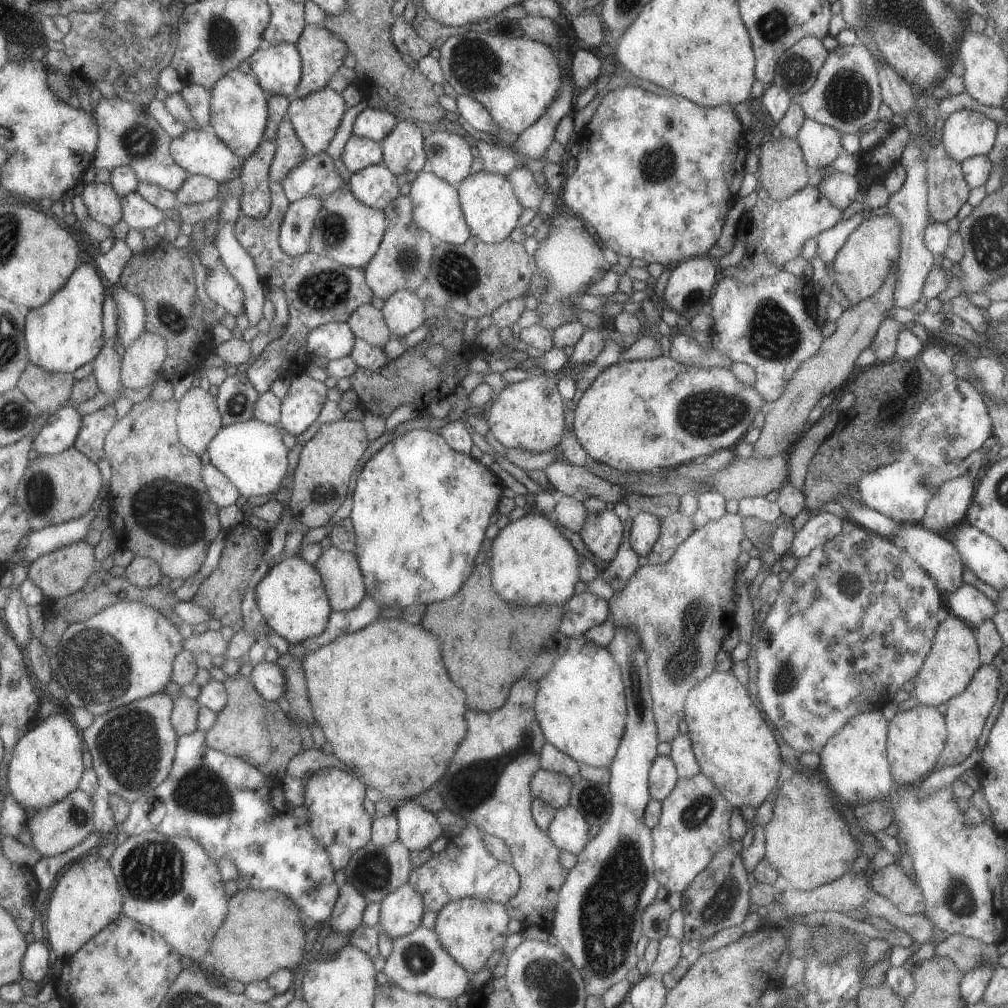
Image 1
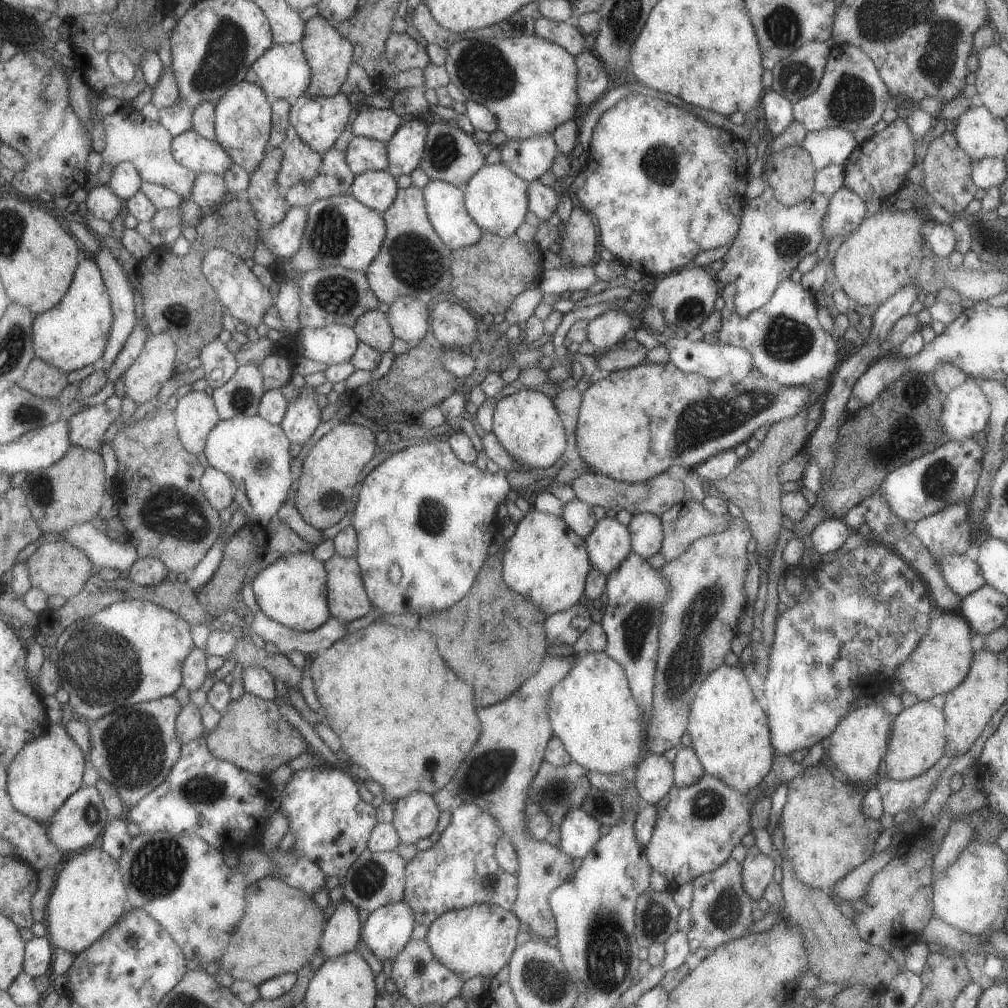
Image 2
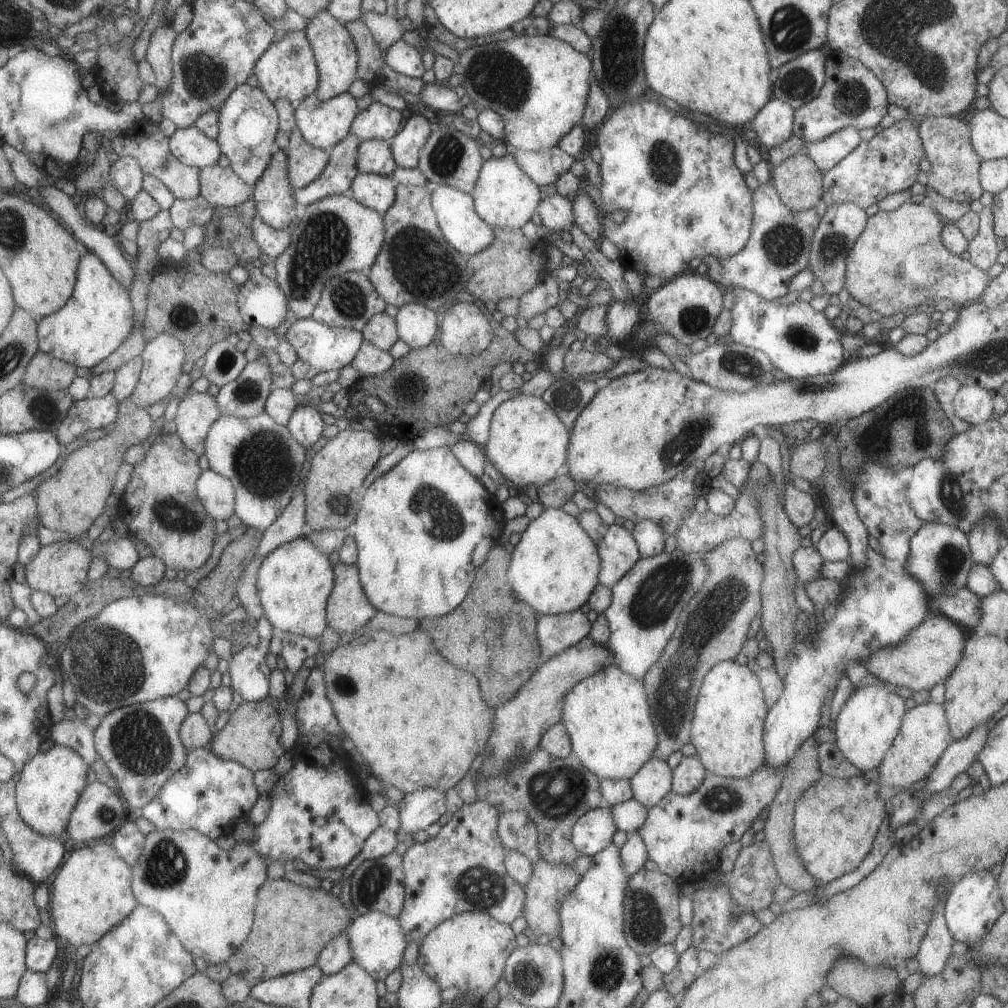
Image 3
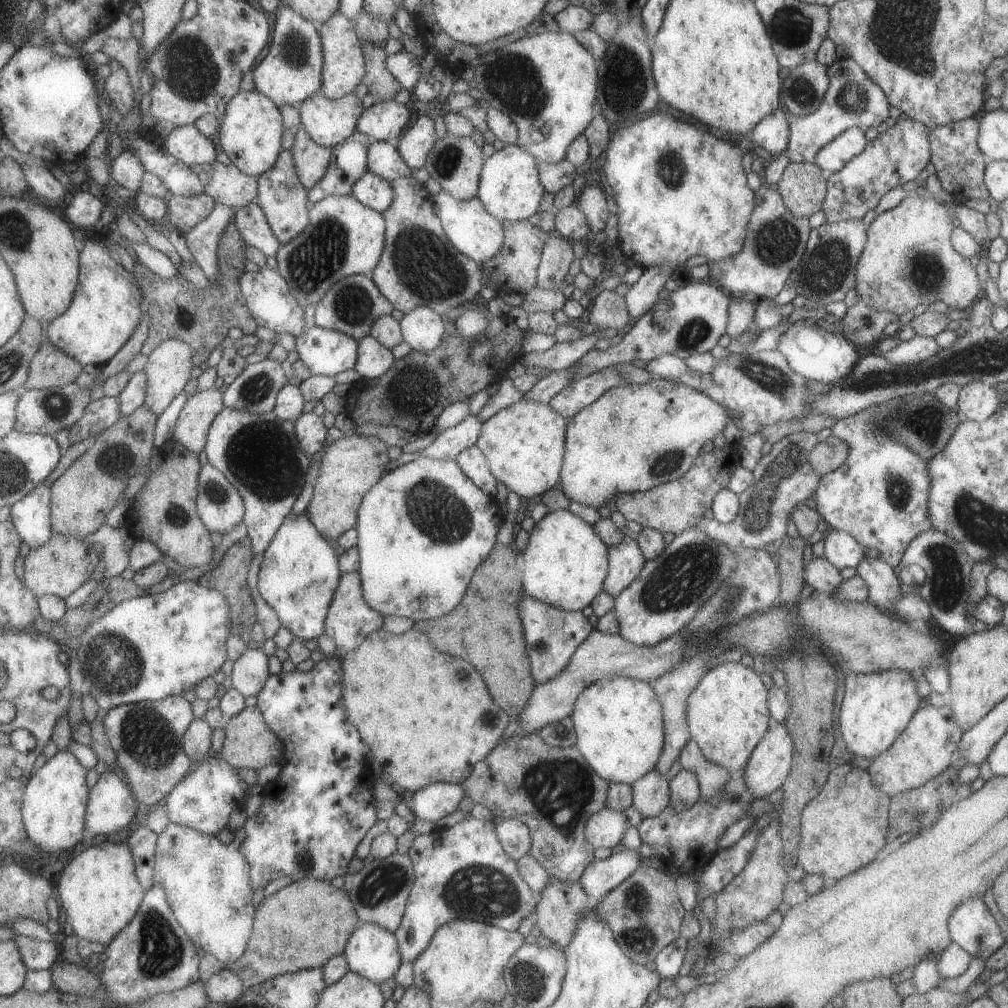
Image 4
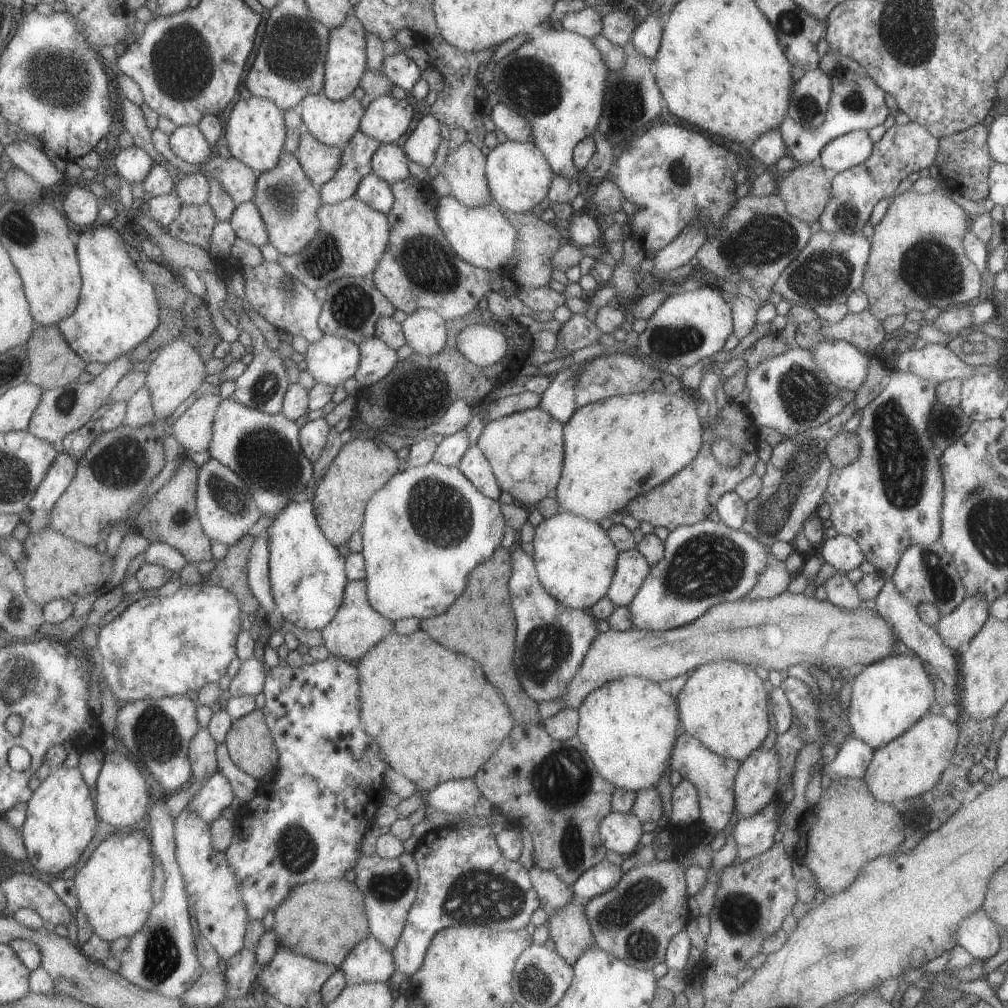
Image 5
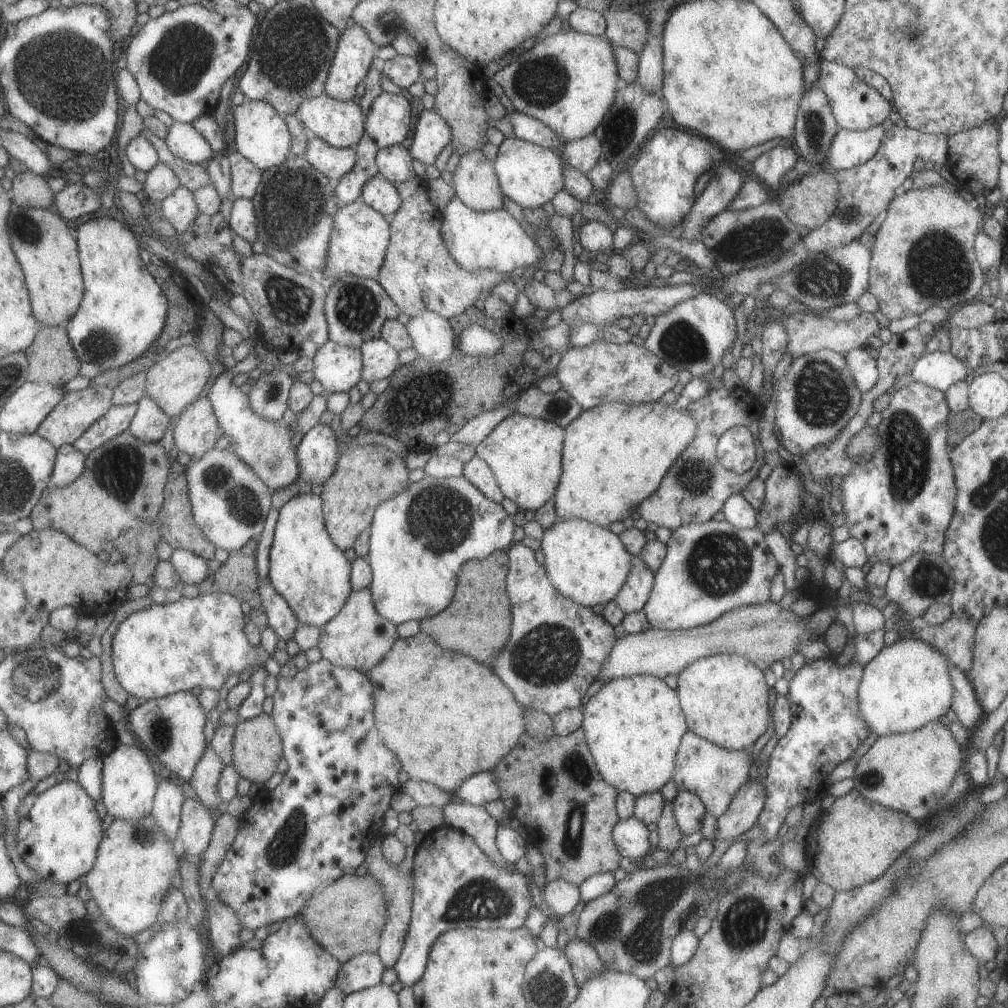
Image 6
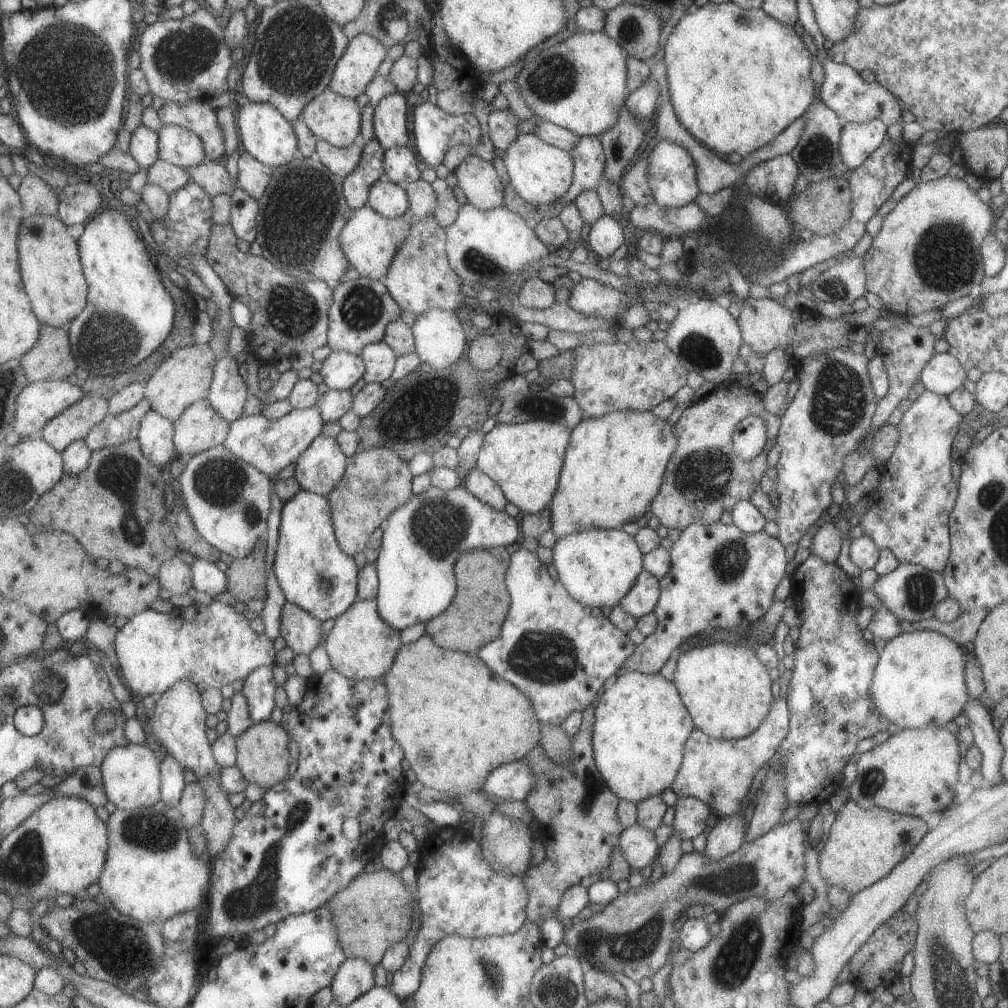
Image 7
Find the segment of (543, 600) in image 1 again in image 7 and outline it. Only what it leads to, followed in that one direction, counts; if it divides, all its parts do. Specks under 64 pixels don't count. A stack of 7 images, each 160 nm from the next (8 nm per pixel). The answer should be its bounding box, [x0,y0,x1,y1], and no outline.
[550,529,643,609]

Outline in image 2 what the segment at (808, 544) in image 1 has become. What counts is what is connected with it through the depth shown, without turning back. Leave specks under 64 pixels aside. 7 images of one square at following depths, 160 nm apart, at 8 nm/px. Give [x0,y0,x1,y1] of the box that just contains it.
[810,516,851,555]

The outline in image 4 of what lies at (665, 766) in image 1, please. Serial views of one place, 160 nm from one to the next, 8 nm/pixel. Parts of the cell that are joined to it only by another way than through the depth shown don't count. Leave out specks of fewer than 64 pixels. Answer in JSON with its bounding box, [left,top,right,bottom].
[632,768,670,816]

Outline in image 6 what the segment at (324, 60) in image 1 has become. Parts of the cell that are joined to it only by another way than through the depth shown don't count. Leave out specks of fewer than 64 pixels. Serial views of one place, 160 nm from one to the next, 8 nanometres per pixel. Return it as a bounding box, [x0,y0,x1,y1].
[324,22,378,101]

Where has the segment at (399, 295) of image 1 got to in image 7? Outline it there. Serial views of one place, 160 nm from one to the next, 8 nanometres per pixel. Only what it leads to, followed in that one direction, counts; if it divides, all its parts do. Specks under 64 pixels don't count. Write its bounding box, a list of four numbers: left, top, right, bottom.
[411,309,468,370]

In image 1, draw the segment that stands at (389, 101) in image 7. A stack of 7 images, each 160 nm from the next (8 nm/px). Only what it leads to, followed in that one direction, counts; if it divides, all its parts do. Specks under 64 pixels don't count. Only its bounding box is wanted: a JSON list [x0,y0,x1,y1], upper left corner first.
[352,107,397,143]

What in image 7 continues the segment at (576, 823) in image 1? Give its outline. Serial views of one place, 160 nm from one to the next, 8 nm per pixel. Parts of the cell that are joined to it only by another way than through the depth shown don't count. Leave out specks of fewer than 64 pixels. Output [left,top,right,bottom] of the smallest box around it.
[619,822,659,872]

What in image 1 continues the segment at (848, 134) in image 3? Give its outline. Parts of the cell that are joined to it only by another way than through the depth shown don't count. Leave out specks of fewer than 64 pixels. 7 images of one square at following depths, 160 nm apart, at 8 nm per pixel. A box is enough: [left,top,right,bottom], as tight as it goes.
[795,119,845,171]

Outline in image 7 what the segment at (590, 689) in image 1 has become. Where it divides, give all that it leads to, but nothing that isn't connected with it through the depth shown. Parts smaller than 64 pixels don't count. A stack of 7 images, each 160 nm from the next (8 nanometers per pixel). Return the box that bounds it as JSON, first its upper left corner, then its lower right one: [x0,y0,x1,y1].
[591,672,694,804]

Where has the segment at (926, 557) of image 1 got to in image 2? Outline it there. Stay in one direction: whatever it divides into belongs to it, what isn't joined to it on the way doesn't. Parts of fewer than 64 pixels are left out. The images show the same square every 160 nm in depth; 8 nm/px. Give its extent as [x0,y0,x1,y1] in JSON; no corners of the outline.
[936,555,986,598]

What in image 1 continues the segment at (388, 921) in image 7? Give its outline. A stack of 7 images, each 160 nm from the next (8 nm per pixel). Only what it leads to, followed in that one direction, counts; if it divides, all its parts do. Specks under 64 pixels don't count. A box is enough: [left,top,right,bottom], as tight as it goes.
[210,888,305,985]

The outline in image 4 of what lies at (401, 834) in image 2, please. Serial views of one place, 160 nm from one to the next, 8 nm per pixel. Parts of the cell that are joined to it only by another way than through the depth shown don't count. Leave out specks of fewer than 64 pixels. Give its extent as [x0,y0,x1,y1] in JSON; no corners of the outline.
[410,783,465,823]

